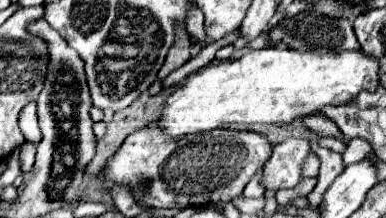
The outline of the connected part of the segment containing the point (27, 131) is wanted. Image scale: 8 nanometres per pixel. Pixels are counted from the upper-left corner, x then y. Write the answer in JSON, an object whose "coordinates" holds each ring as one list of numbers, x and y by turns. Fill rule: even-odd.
{"coordinates":[[29,101,21,109,19,127,21,127,25,139,29,139,29,141,39,141,41,139,41,131,39,131,39,125,37,125,37,113,35,113,35,101]]}

